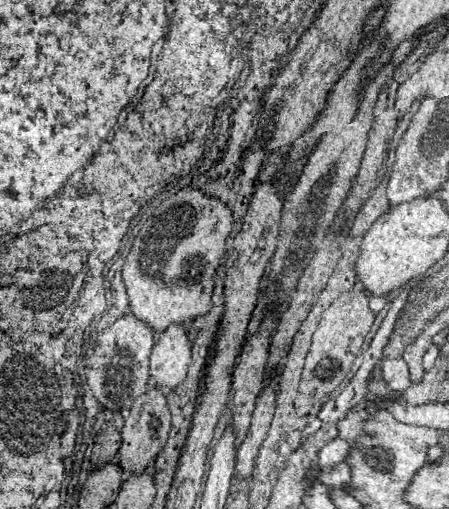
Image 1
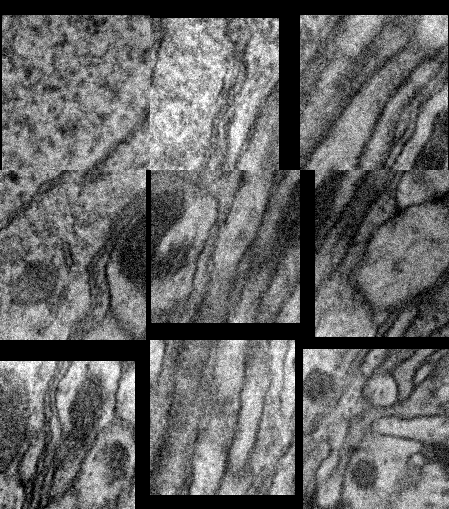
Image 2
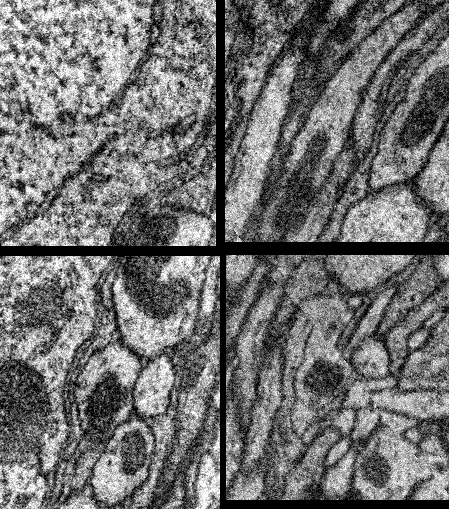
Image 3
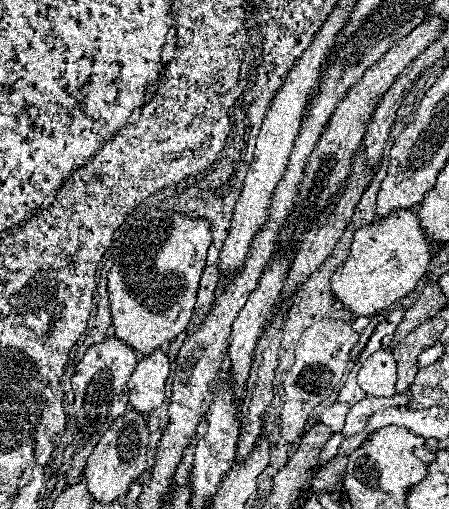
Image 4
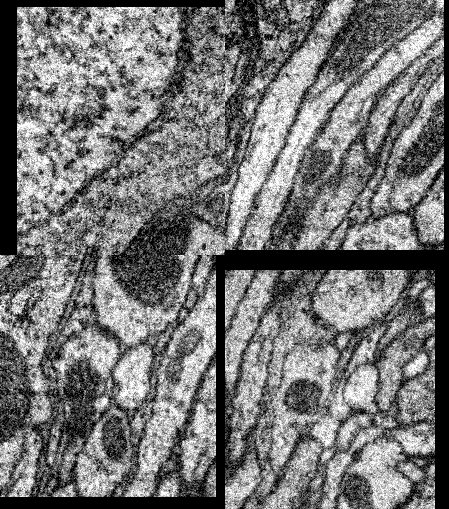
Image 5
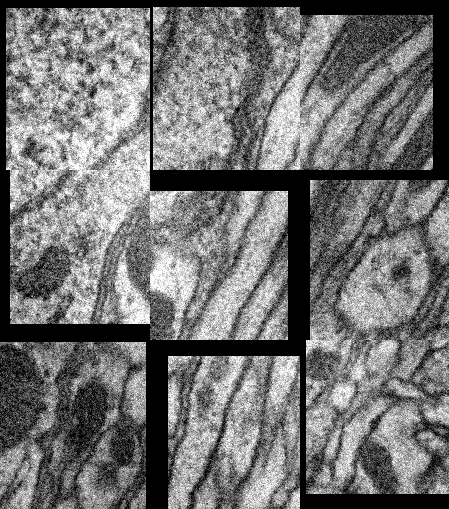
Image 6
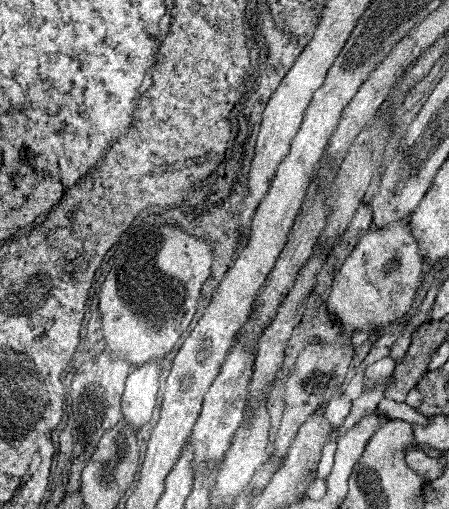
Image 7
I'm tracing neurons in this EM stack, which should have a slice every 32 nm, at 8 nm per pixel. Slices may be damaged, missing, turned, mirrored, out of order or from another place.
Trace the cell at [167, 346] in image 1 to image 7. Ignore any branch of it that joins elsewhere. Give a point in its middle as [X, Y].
[139, 400]

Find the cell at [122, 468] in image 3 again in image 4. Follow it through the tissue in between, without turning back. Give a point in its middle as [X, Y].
[121, 457]

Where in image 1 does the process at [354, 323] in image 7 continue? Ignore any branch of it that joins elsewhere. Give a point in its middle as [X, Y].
[403, 245]

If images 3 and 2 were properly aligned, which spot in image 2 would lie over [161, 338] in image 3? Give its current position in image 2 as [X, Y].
[155, 306]

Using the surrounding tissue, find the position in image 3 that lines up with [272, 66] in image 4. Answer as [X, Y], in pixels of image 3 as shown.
[264, 44]

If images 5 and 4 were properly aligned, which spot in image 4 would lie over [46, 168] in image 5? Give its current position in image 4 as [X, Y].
[24, 163]

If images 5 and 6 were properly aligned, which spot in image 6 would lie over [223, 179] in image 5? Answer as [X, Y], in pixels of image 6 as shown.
[193, 198]

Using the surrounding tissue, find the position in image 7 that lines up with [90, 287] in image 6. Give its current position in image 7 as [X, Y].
[75, 308]

